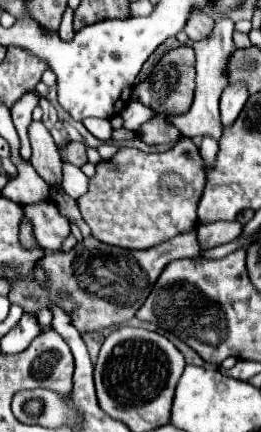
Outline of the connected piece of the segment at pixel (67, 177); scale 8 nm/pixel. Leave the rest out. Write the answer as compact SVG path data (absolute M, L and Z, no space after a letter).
M63 161L63 183L61 183L61 187L73 199L79 199L87 191L87 181L89 181L87 175L79 167L75 167L69 161Z

